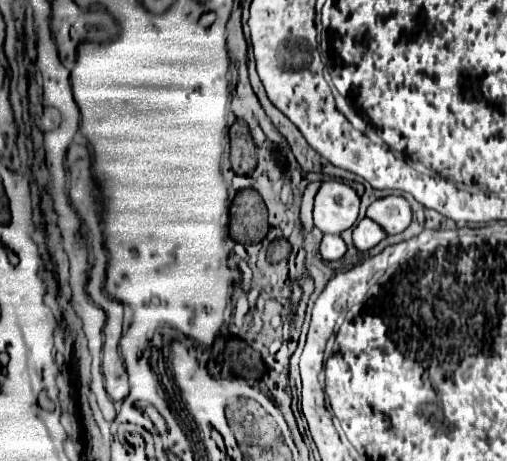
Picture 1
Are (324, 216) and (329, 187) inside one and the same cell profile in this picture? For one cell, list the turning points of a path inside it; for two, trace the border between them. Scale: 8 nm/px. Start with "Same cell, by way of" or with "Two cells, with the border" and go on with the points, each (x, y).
Same cell, by way of (328, 202)

